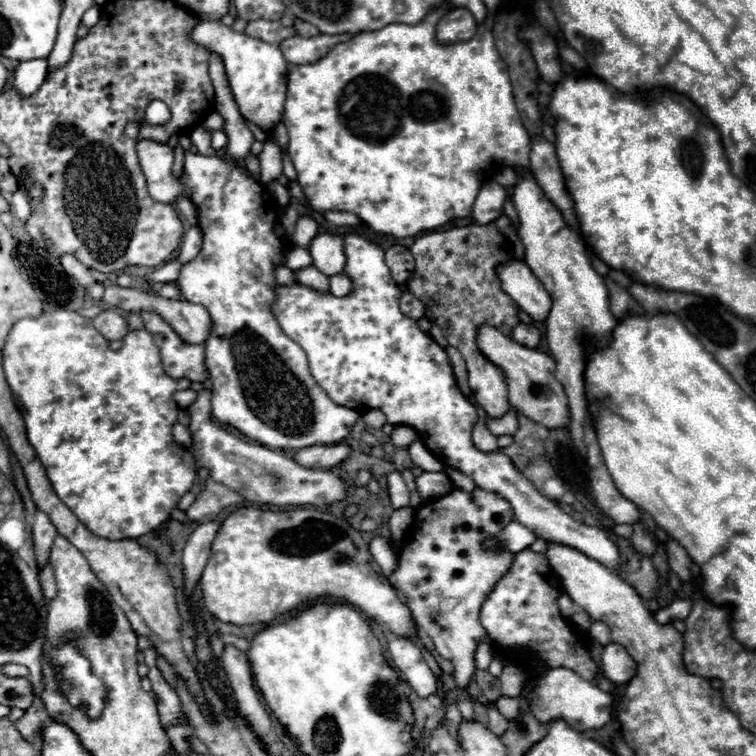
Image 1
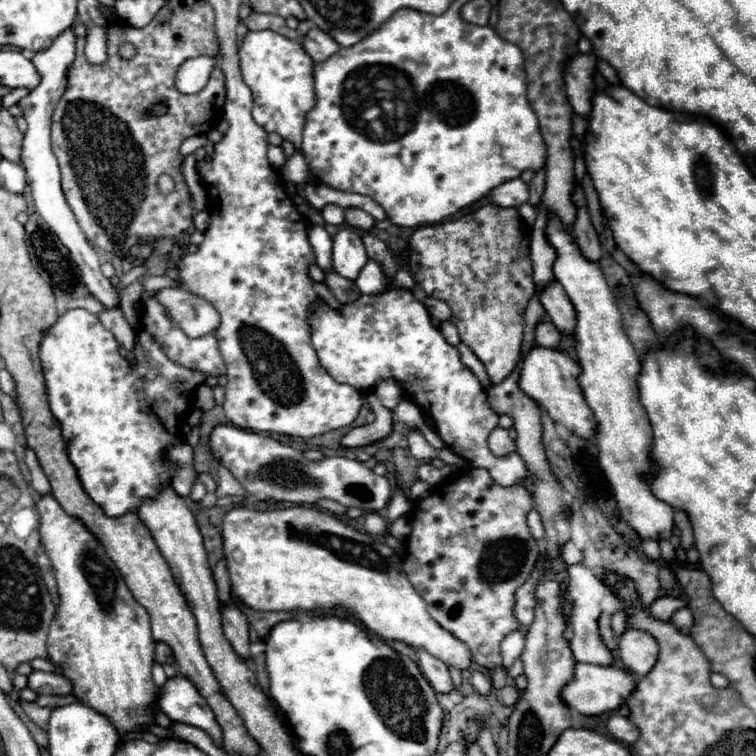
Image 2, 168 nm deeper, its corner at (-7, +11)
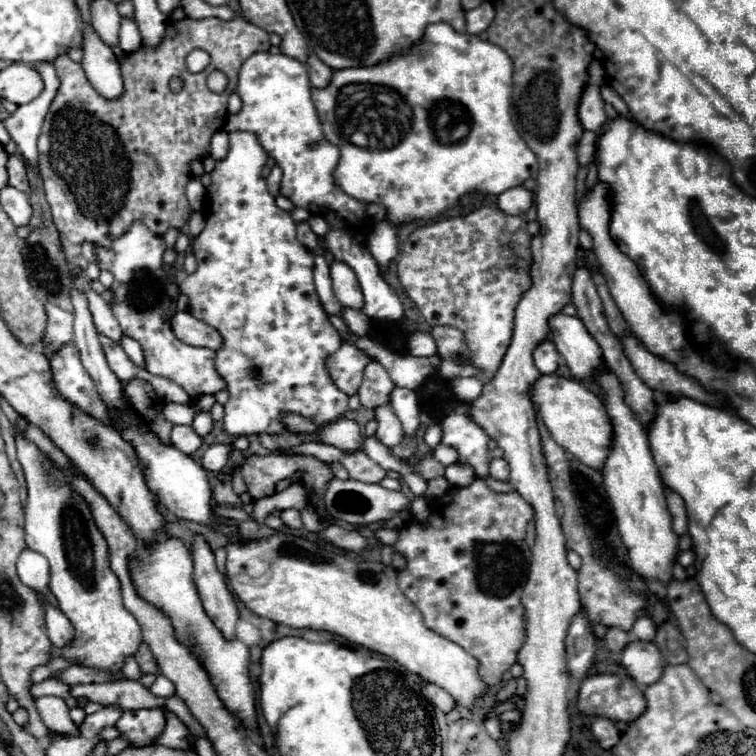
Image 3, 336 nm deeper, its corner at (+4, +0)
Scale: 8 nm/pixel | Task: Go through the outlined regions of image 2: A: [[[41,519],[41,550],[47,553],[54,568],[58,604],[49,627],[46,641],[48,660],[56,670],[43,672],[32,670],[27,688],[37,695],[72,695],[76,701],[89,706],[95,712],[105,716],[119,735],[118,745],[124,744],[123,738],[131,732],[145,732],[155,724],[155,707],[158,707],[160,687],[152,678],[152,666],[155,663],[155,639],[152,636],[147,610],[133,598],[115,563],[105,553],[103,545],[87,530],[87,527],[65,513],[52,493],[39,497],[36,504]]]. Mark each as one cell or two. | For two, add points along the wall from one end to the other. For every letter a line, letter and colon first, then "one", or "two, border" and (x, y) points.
A: two, border (53, 672), (59, 673), (68, 681), (71, 685), (70, 694)

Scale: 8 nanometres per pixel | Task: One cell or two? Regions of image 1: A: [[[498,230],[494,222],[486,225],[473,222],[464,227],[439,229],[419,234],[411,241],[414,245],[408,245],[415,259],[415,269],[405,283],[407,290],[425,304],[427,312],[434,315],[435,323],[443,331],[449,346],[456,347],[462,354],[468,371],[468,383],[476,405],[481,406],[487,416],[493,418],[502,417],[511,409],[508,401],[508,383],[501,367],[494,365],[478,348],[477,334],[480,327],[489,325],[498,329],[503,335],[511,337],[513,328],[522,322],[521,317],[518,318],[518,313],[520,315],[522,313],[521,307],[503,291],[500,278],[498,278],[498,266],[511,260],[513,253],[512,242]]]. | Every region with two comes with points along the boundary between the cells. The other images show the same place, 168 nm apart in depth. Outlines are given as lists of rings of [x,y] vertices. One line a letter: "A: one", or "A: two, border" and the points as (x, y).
A: one

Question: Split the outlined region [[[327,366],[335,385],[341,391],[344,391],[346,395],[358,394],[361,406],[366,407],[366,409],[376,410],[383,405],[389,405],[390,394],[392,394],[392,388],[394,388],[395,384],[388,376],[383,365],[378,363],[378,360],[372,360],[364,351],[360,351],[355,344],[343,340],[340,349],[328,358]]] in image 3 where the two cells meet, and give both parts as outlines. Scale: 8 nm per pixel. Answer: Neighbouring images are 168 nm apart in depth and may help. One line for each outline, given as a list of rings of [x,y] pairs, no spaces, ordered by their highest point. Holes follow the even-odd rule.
[[[343,340],[340,349],[327,360],[329,373],[335,385],[346,395],[357,394],[370,357],[358,346]]]
[[[370,358],[364,369],[362,384],[357,392],[361,406],[376,410],[383,405],[389,405],[390,394],[394,386],[395,384],[383,365],[378,363],[378,360]]]

